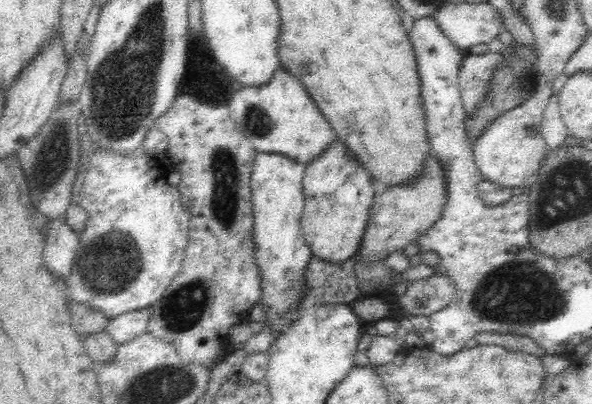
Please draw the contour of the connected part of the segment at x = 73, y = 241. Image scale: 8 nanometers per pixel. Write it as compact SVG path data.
M63 216L48 222L48 235L42 253L49 273L66 281L79 249L80 233L71 230Z

